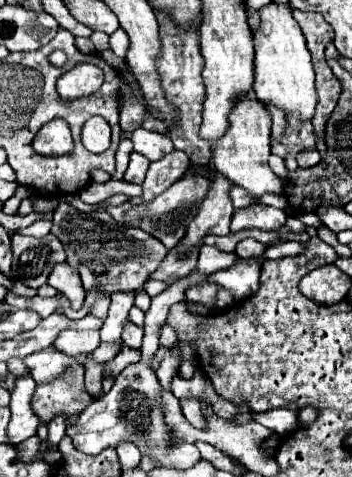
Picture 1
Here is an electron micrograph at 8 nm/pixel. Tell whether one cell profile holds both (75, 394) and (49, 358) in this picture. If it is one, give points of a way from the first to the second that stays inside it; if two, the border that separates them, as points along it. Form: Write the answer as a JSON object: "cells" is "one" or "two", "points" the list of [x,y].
{"cells":"two","points":[[37,384],[44,384],[53,381],[58,375],[61,375],[66,369],[68,369],[68,367],[71,367],[72,365],[75,365],[78,362]]}

